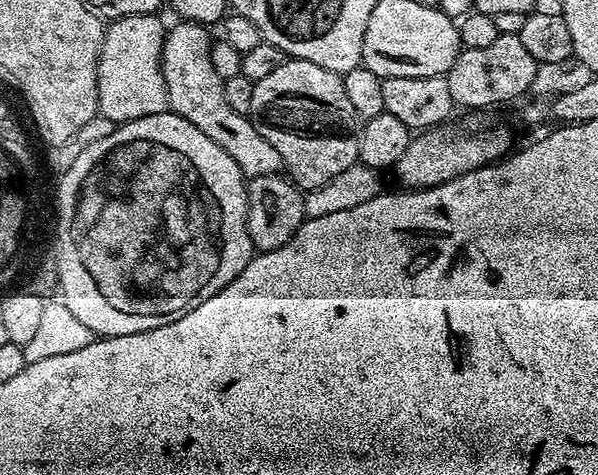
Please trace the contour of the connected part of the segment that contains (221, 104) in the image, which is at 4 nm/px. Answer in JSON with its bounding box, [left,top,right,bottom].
[161,22,283,178]

